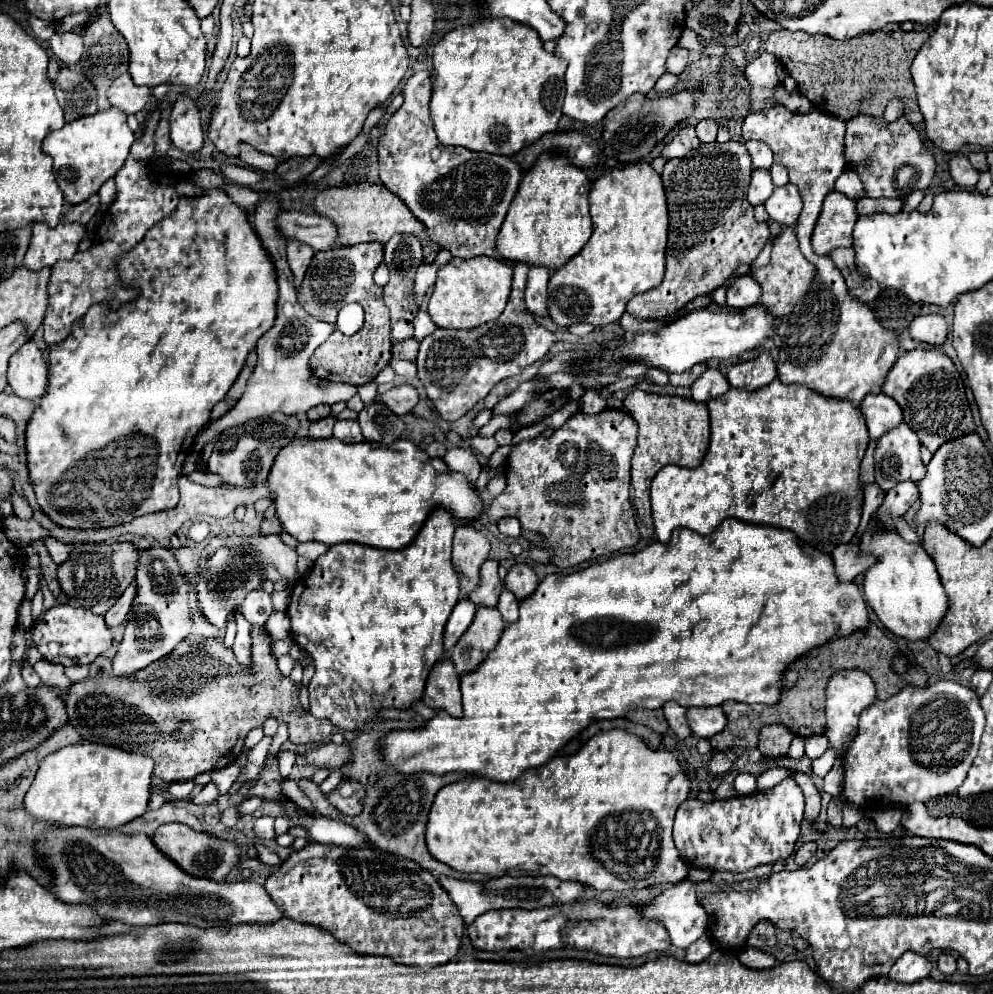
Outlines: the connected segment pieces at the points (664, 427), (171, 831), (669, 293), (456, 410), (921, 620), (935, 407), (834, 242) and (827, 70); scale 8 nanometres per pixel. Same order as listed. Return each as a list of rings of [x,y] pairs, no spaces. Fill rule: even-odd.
[[[633,390],[625,400],[623,408],[639,424],[639,444],[631,462],[631,500],[637,510],[637,528],[643,538],[653,538],[653,520],[649,508],[649,484],[653,476],[667,464],[679,464],[695,468],[701,464],[709,446],[709,410],[681,396],[659,396],[643,390]]]
[[[165,824],[163,828],[157,828],[151,840],[163,854],[167,854],[187,874],[199,876],[199,878],[211,878],[217,882],[225,882],[227,874],[239,864],[239,858],[241,858],[241,848],[235,842],[215,838],[205,832],[197,832],[185,824]]]
[[[743,142],[699,144],[685,158],[667,160],[661,180],[669,210],[669,246],[663,282],[631,298],[625,310],[641,320],[665,320],[685,308],[693,298],[711,294],[743,264],[757,258],[769,238],[769,226],[757,222],[753,206],[747,202],[751,180],[751,158]]]
[[[519,262],[513,272],[515,272],[515,278],[513,278],[513,290],[511,290],[511,296],[509,296],[509,302],[503,310],[503,314],[497,318],[497,320],[491,320],[491,322],[485,322],[481,326],[475,326],[471,330],[453,330],[453,328],[435,328],[433,334],[425,336],[421,340],[421,348],[419,348],[419,354],[417,354],[417,376],[419,376],[419,382],[425,386],[427,390],[427,396],[431,398],[433,406],[439,410],[439,414],[445,418],[445,420],[457,420],[461,418],[467,410],[471,410],[481,398],[485,398],[489,394],[489,390],[501,382],[503,378],[509,378],[509,376],[515,376],[519,374],[523,368],[531,366],[533,362],[545,358],[549,354],[549,350],[557,344],[557,338],[553,332],[549,332],[547,328],[541,328],[535,320],[533,320],[533,314],[527,312],[527,306],[525,306],[525,300],[523,300],[523,290],[525,290],[525,280],[527,280],[527,272],[529,272],[529,264],[525,262]]]
[[[875,518],[869,522],[859,548],[865,556],[875,558],[863,574],[863,592],[881,624],[901,638],[925,640],[947,612],[947,596],[931,556],[919,544],[905,542],[895,528],[885,528]]]
[[[915,348],[901,354],[891,366],[891,372],[887,372],[883,392],[901,406],[903,420],[915,430],[921,444],[925,444],[931,452],[935,452],[943,442],[975,430],[963,380],[951,358],[939,350]]]
[[[837,190],[829,192],[825,196],[823,210],[811,236],[813,252],[819,256],[827,256],[835,248],[851,246],[851,232],[855,222],[855,202]]]
[[[887,24],[881,30],[865,32],[863,36],[855,36],[855,40],[835,40],[831,36],[811,36],[801,30],[791,32],[781,28],[763,38],[761,50],[767,50],[779,58],[783,68],[797,82],[799,94],[809,98],[813,108],[825,110],[847,122],[859,112],[881,116],[889,100],[901,98],[905,104],[903,116],[911,124],[921,124],[923,116],[917,106],[909,66],[927,38],[929,34],[925,30],[905,32],[897,24]]]

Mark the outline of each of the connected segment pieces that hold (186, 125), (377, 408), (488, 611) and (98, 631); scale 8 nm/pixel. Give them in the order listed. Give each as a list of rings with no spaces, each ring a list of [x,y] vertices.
[[[179,94],[171,110],[171,142],[183,152],[197,152],[203,146],[199,108],[193,98]]]
[[[377,384],[359,386],[359,396],[363,400],[363,410],[359,412],[357,422],[361,424],[365,440],[381,444],[395,442],[403,432],[403,422],[385,404],[377,402]]]
[[[477,606],[475,620],[467,628],[467,632],[459,638],[455,648],[451,650],[449,658],[455,664],[455,670],[459,674],[475,670],[481,660],[491,652],[505,628],[503,618],[499,616],[497,608]]]
[[[57,604],[45,610],[35,620],[35,624],[31,626],[31,640],[47,662],[73,666],[73,664],[91,664],[111,646],[113,634],[105,626],[103,616],[97,616],[85,608],[73,608],[71,604]]]

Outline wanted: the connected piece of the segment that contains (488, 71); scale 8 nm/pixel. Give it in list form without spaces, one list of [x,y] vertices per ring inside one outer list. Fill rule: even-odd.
[[[483,18],[445,34],[433,50],[433,94],[429,102],[435,134],[445,146],[463,146],[475,152],[517,154],[545,132],[555,132],[565,98],[567,64],[543,48],[541,38],[509,18]]]

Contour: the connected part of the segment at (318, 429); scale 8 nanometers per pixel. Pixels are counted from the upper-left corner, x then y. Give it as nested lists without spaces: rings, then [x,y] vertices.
[[[327,416],[327,418],[321,418],[317,422],[311,422],[309,438],[331,438],[333,424],[335,424],[335,416]]]

